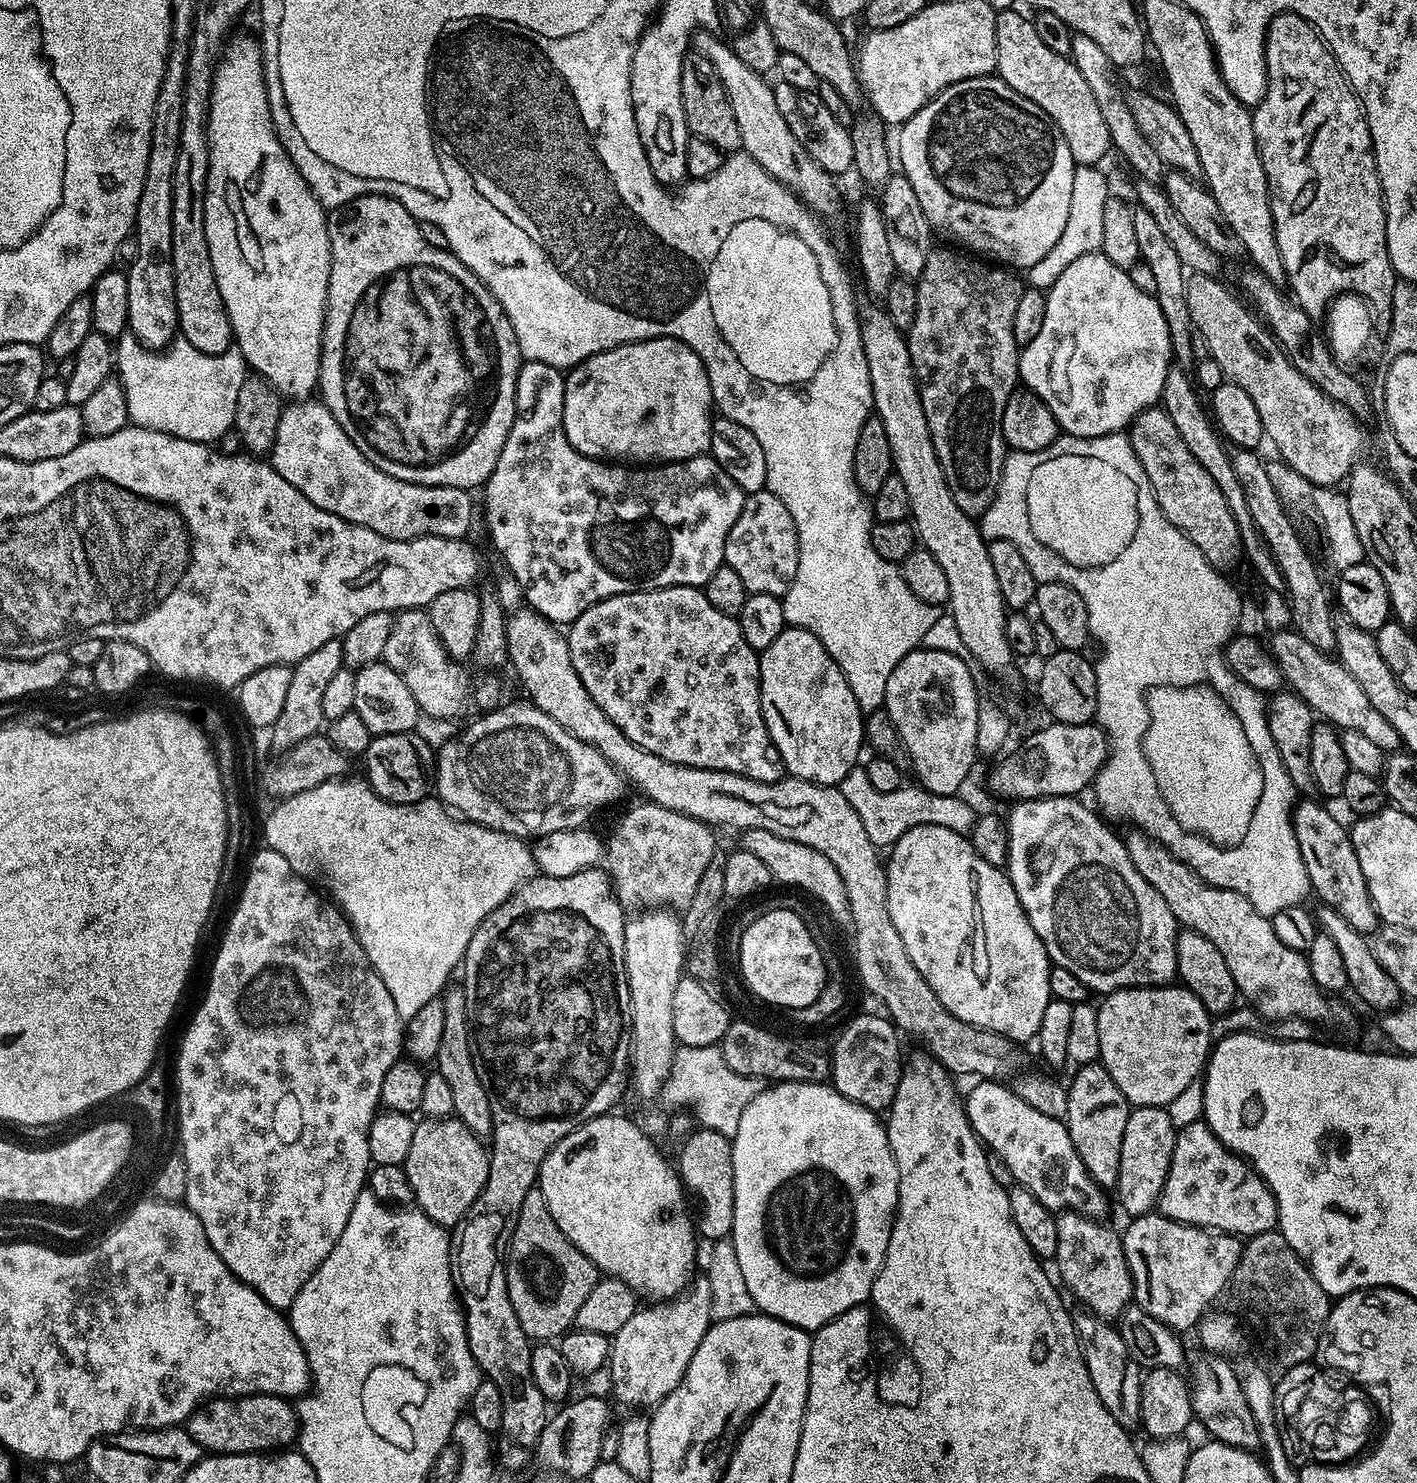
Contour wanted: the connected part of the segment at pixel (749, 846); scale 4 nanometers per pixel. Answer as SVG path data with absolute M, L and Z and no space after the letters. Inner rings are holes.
M746 828L743 829L741 836L744 837L741 838L739 847L743 851L762 858L762 862L766 862L766 870L770 870L773 881L780 883L781 880L782 883L789 884L789 889L799 890L801 893L809 892L814 899L824 903L825 910L834 919L844 921L849 919L846 886L842 886L842 878L834 862L830 862L830 858L818 854L818 850L810 846L802 846L802 842L794 842L778 834L770 834L770 830ZM796 888L801 888L801 890Z

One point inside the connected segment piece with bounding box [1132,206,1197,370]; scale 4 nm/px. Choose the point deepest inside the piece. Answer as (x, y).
(1169, 271)

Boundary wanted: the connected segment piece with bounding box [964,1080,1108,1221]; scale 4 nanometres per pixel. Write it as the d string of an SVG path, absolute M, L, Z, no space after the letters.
M980 1080L972 1089L969 1090L968 1096L964 1100L964 1109L968 1115L968 1121L972 1129L980 1137L985 1149L988 1152L998 1154L1010 1168L1015 1183L1021 1188L1030 1190L1042 1206L1046 1206L1053 1214L1061 1212L1081 1212L1091 1220L1103 1221L1104 1215L1108 1212L1108 1200L1105 1189L1099 1188L1090 1178L1086 1166L1082 1164L1082 1158L1078 1158L1078 1150L1068 1133L1068 1125L1065 1121L1046 1118L1042 1110L1034 1110L1007 1083L997 1082L994 1080Z

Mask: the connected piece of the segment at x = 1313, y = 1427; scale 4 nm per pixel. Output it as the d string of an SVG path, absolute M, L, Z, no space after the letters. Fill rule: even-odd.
M1346 1386L1346 1404L1340 1408L1340 1388L1334 1394L1334 1402L1330 1406L1322 1406L1320 1410L1308 1412L1310 1416L1302 1418L1306 1412L1296 1414L1296 1436L1300 1436L1300 1444L1308 1448L1308 1461L1317 1464L1335 1466L1359 1457L1365 1451L1364 1443L1368 1440L1368 1431L1372 1428L1372 1408L1367 1395L1352 1400L1352 1386Z

